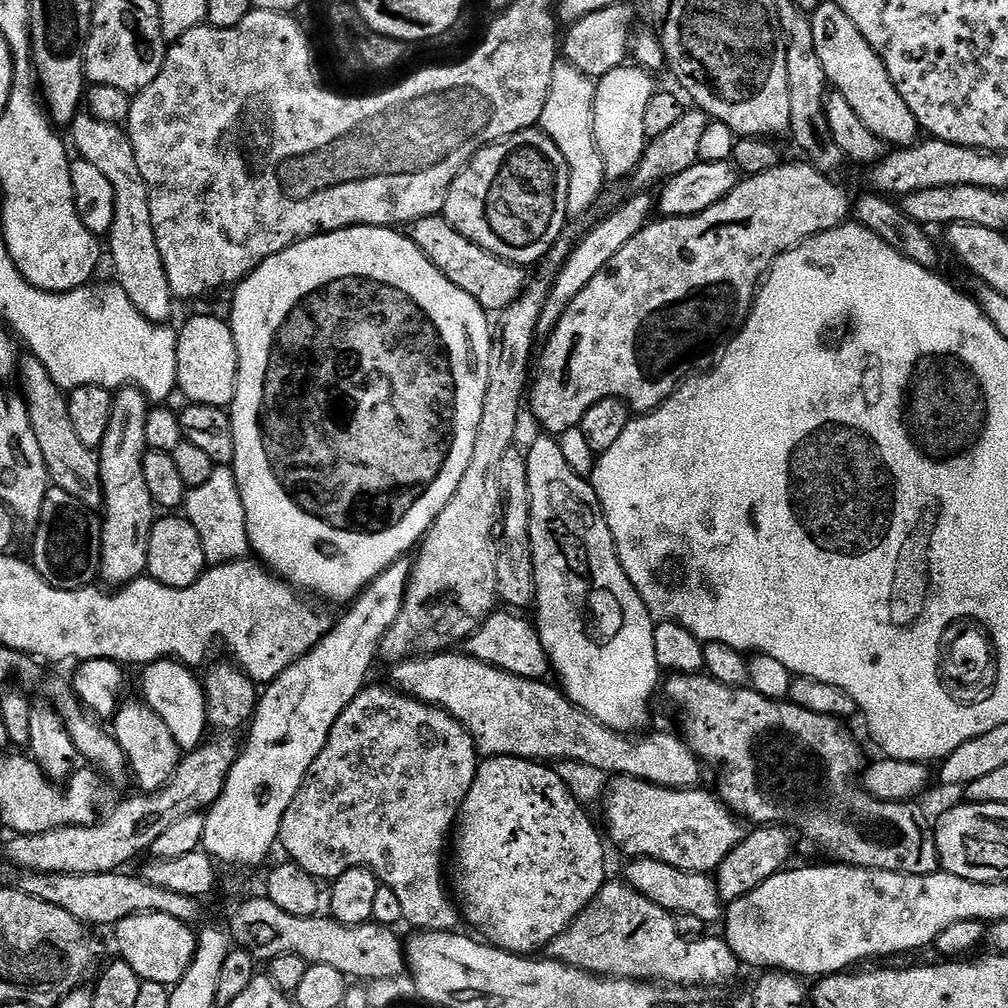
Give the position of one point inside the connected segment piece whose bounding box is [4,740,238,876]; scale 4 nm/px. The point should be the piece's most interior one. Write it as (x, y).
(133, 825)

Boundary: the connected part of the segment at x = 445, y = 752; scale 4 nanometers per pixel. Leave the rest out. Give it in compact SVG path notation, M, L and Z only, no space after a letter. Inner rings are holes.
M374 684L362 689L354 698L354 702L350 702L350 706L346 706L346 710L342 710L338 722L334 722L334 726L330 730L330 738L326 742L322 754L318 754L318 758L314 758L314 766L310 766L310 770L304 776L304 785L300 787L298 794L294 794L286 814L282 814L278 844L281 849L284 847L284 852L288 855L285 857L291 863L306 870L320 882L337 880L351 868L369 868L380 879L383 887L394 890L398 902L402 905L405 925L413 924L413 929L421 932L455 932L461 927L462 912L454 900L454 905L452 905L452 900L448 897L444 847L447 844L449 847L450 833L460 815L460 807L464 805L466 794L476 777L478 753L467 730L444 709L435 708L433 704L423 704L421 700L415 700L413 696L406 696L395 687L383 688L380 684Z

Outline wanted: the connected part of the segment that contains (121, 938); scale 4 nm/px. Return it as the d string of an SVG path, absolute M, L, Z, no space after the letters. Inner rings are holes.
M134 914L114 926L119 959L126 961L141 981L149 980L165 986L176 984L182 974L186 974L196 949L197 933L188 928L191 927L185 921L170 918L170 914Z

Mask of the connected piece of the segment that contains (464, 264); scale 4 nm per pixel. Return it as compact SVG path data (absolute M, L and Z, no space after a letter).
M443 215L420 216L411 221L410 239L423 250L429 262L435 266L458 290L466 290L474 302L484 307L489 314L498 314L506 306L510 306L524 292L526 279L525 269L519 264L512 264L500 256L490 254L482 246L470 242Z

